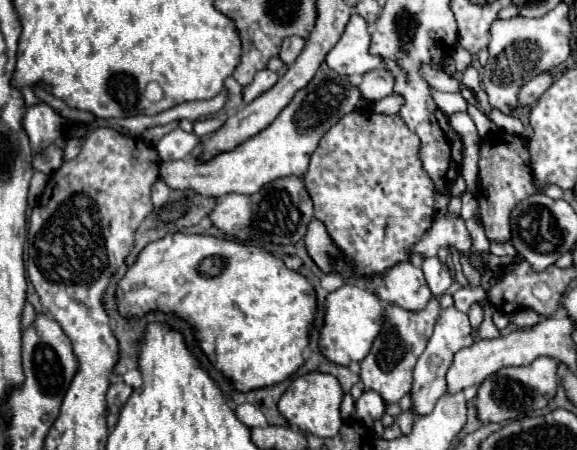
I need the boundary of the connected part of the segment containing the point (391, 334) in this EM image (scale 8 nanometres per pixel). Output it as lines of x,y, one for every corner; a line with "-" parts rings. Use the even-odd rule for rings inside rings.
434,298
428,302
426,310
422,310
422,312
406,312
392,304
386,306
382,332
374,340
370,354
360,362
360,368
362,368
360,378
362,378
362,384
366,386
364,390
378,392
382,396
384,404
400,402
400,398
410,392
414,364
430,340
430,332
436,324
438,312
440,312
440,304

